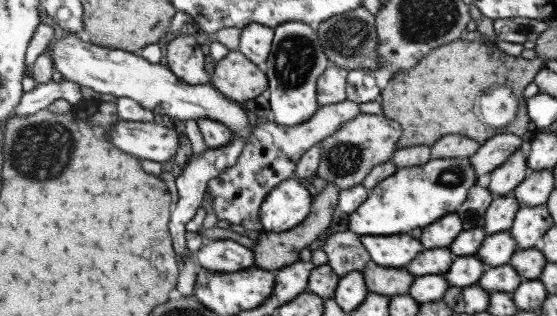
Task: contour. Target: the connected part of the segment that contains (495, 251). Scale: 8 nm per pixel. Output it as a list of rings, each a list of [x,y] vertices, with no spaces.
[[[511,231],[494,232],[486,235],[476,255],[487,267],[507,264],[512,254],[517,251],[515,242]]]

